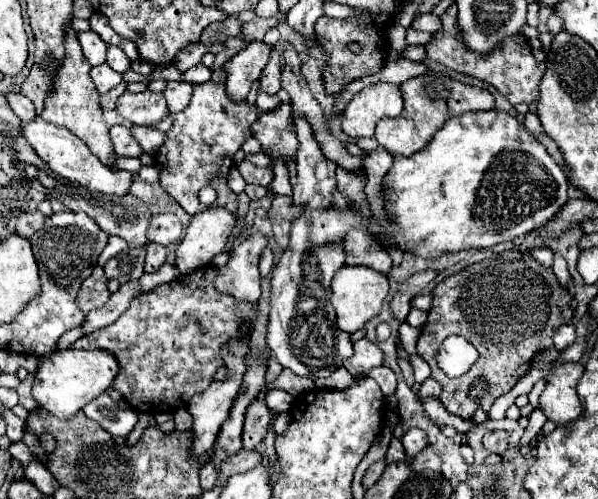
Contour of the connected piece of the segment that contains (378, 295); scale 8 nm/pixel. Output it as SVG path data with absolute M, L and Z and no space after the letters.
M343 265L343 269L339 269L331 281L331 303L337 311L337 327L347 333L355 333L357 329L361 329L367 321L379 315L387 291L389 291L389 283L383 273L369 267Z

